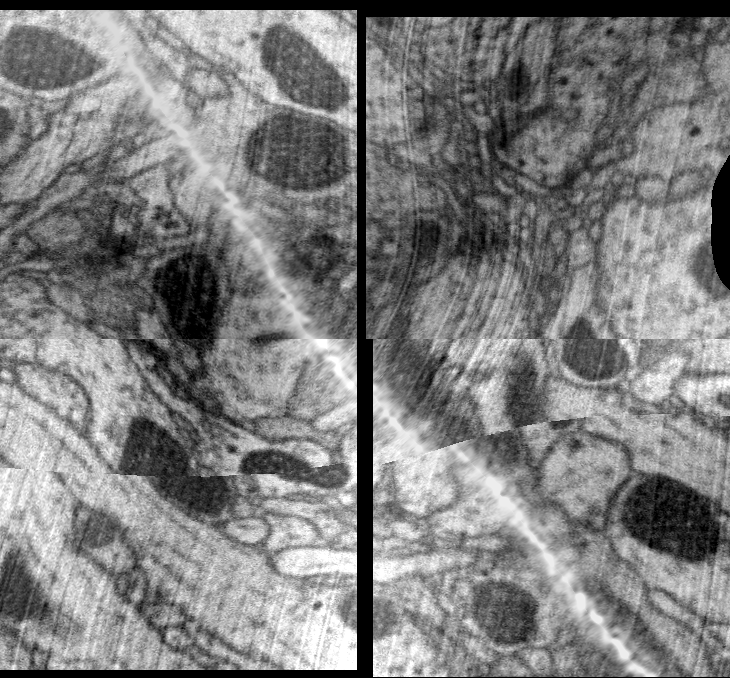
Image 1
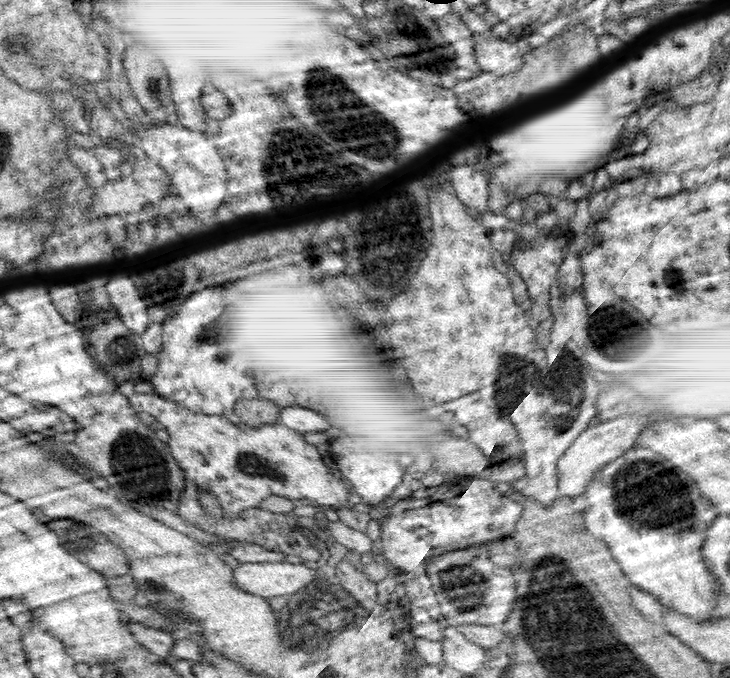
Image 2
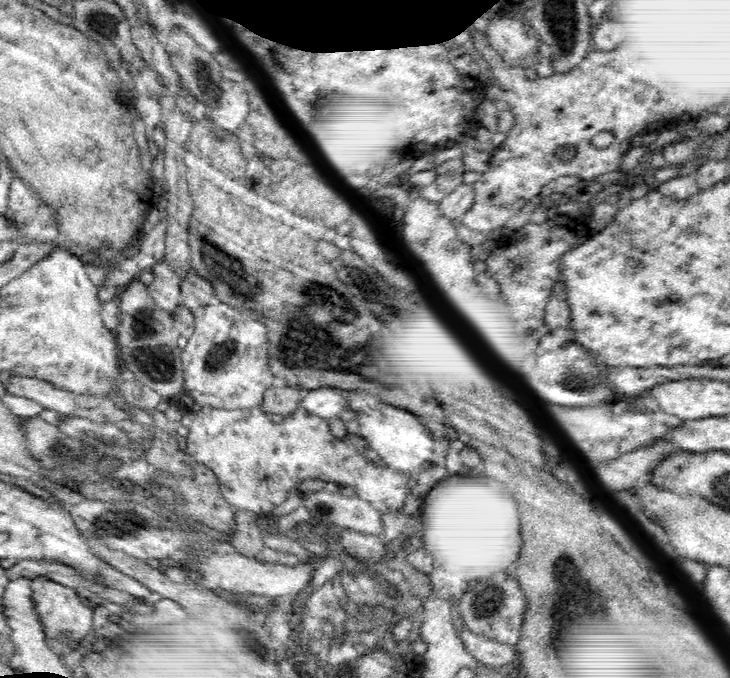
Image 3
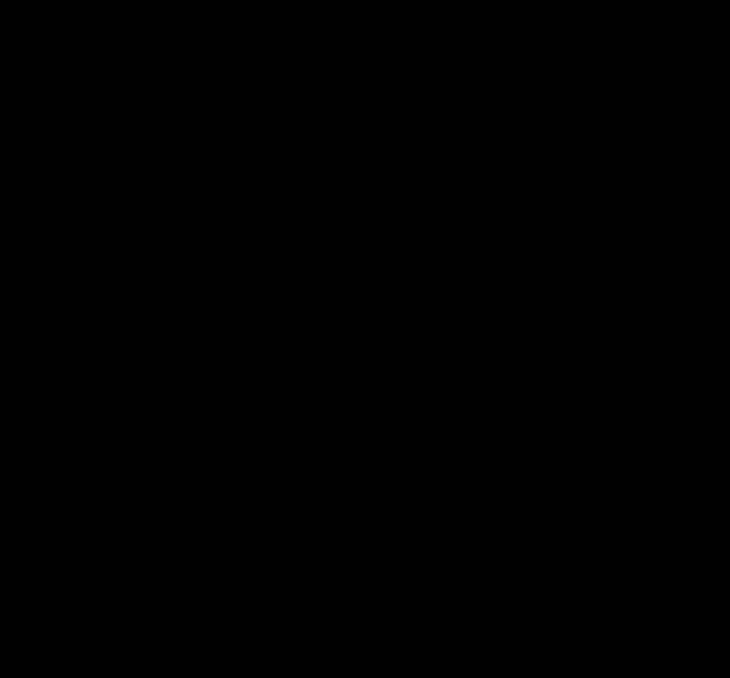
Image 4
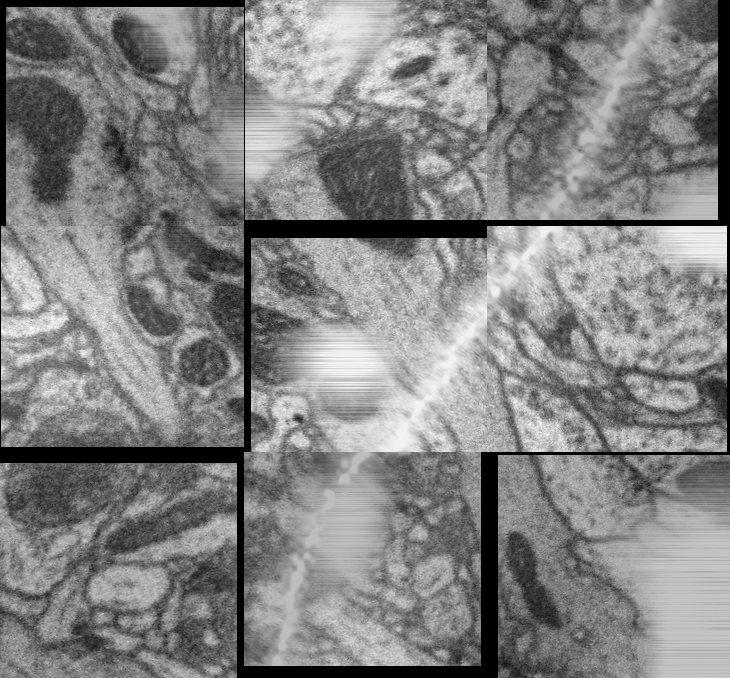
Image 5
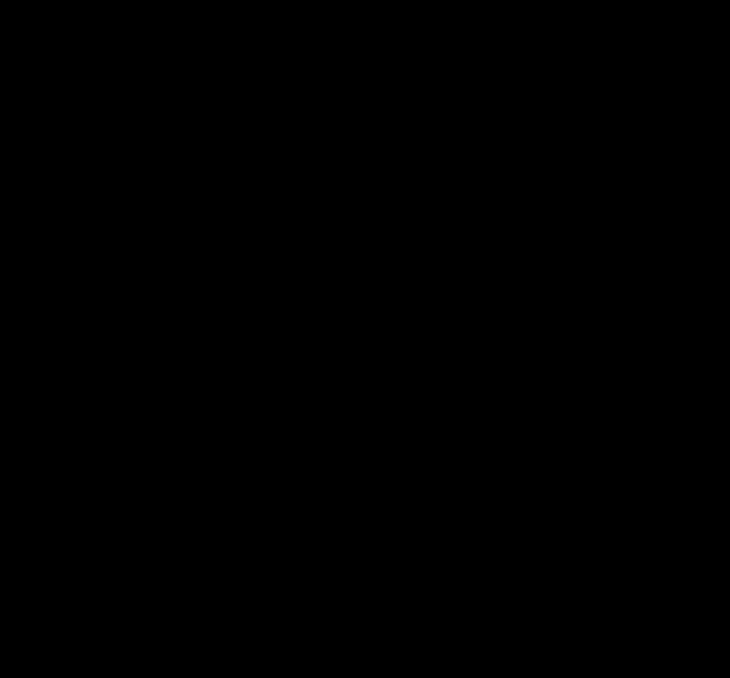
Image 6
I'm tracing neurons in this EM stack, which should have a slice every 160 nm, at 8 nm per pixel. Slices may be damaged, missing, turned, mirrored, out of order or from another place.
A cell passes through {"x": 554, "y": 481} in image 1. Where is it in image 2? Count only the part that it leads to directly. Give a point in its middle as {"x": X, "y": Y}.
{"x": 597, "y": 446}

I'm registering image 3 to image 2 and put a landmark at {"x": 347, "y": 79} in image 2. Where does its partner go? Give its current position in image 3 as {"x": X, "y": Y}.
{"x": 333, "y": 65}

